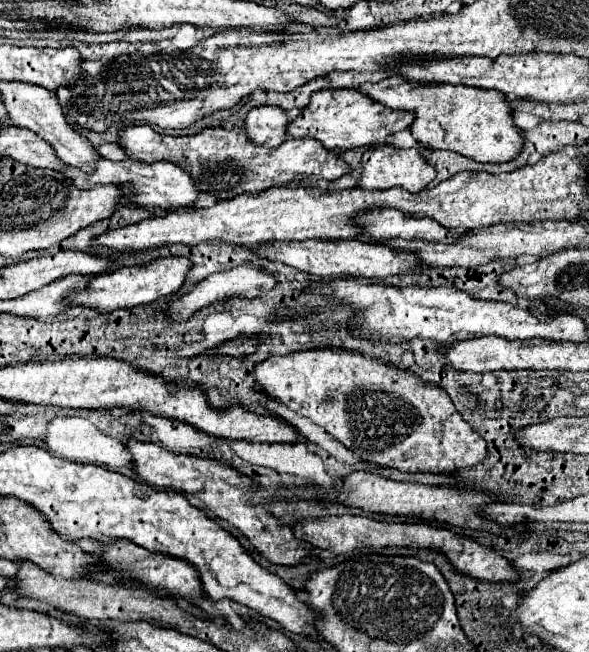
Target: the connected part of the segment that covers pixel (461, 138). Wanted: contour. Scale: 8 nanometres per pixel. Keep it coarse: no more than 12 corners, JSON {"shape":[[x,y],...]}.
{"shape":[[402,75],[356,89],[412,111],[422,147],[482,163],[522,149],[498,91]]}

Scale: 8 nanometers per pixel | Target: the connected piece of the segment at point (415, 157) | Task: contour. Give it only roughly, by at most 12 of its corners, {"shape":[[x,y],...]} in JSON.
{"shape":[[420,149],[362,155],[358,187],[418,193],[436,177]]}

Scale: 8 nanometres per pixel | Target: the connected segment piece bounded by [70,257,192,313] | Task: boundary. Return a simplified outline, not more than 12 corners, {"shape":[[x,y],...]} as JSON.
{"shape":[[162,257],[96,275],[70,295],[108,313],[182,289],[192,261]]}

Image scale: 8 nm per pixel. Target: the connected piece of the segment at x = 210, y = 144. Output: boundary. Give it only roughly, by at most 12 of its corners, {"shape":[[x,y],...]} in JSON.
{"shape":[[240,127],[118,131],[130,159],[170,161],[218,199],[350,167],[314,139],[268,149]]}

